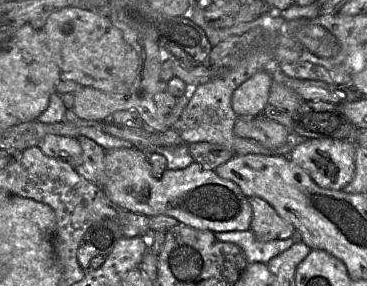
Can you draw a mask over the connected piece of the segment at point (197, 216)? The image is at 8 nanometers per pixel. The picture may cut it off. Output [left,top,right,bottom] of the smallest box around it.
[102,148,252,233]

